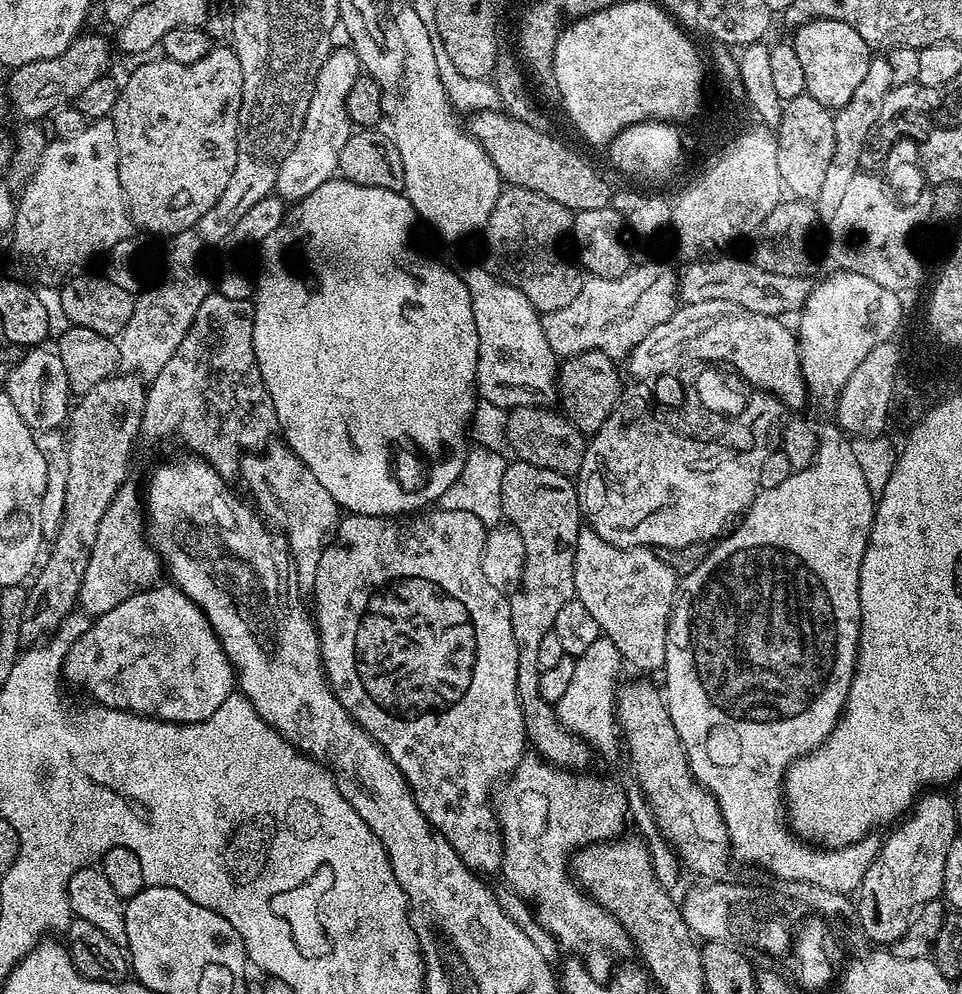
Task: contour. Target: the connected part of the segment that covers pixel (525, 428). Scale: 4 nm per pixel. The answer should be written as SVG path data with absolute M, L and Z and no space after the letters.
M527 404L507 409L506 438L511 451L515 459L530 462L530 466L542 466L563 476L575 477L584 461L585 433L579 432L567 416L544 407Z

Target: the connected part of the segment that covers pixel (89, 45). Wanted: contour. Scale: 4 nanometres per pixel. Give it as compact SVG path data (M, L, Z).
M81 34L62 54L45 60L35 60L21 68L11 69L8 80L8 100L20 118L25 121L43 121L60 108L69 107L90 82L109 75L108 63L112 60L113 45L104 36Z

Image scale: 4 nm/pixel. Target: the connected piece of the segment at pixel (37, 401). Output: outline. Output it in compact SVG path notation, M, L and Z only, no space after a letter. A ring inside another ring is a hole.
M48 346L29 348L21 355L14 367L10 368L7 378L2 383L2 390L14 402L22 422L33 433L60 428L67 421L70 411L70 389L66 370L62 367L62 358Z

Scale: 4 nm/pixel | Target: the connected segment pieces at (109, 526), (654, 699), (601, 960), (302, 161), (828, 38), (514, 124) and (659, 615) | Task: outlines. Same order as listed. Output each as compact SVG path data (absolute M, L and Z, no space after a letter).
M121 486L109 508L98 523L98 534L86 562L85 577L82 578L79 607L89 617L95 618L114 610L118 602L126 602L136 592L151 588L161 579L162 561L156 549L146 539L142 527L142 496L129 486Z
M628 684L625 688L623 685L616 694L616 718L626 756L628 752L632 759L632 768L636 771L636 780L656 815L657 826L668 835L673 850L680 855L681 862L690 871L697 872L700 878L708 882L723 881L728 876L728 860L730 861L726 824L718 802L692 777L692 772L688 769L688 755L678 738L678 730L674 730L674 722L668 713L661 689L652 684Z
M539 758L521 759L520 765L514 769L511 776L507 777L499 785L498 795L494 800L494 811L497 821L500 826L500 831L504 838L504 862L502 865L502 876L505 876L507 887L511 888L513 892L517 892L520 896L527 898L530 901L531 907L534 909L534 915L540 921L540 925L549 932L552 937L556 939L557 945L561 949L569 948L569 953L575 954L577 957L583 959L584 963L588 965L588 971L597 978L604 978L613 971L614 965L608 961L608 952L624 952L629 951L630 941L628 936L624 933L624 928L614 917L611 916L604 907L598 902L594 902L591 896L576 883L575 879L570 875L570 857L577 850L585 848L588 844L598 844L602 840L614 840L621 835L620 832L624 828L624 823L628 820L628 800L624 797L624 792L612 780L599 780L596 776L584 776L588 774L577 774L572 770L565 770L557 768L556 765L547 763Z
M351 50L333 51L324 64L323 75L329 80L317 83L312 92L312 101L306 110L306 118L302 130L298 134L298 142L294 142L294 150L286 154L286 162L278 170L275 195L285 202L295 202L314 194L318 186L333 179L338 172L338 154L342 154L342 146L352 137L354 125L348 116L344 103L353 80L361 75L360 61Z
M809 20L799 25L795 32L796 37L791 37L790 42L798 50L798 58L806 74L805 93L831 110L846 106L862 78L866 78L868 63L873 58L868 44L858 38L858 30L837 20Z
M504 110L473 112L467 117L466 127L471 132L472 137L486 150L490 162L494 162L500 179L505 185L534 190L538 194L542 194L546 198L566 206L573 213L609 207L614 193L613 189L608 189L607 182L578 153L571 152L562 141L555 140L555 135L546 132L539 133L538 130L534 130L533 127L528 126L525 122L516 120L515 117Z
M581 527L578 534L578 546L576 547L576 557L574 558L574 586L576 587L575 599L582 602L582 606L586 606L586 610L590 610L590 614L594 614L595 620L598 622L601 633L610 638L610 642L614 642L614 646L618 646L621 657L625 661L628 660L636 668L641 668L644 672L652 672L663 669L664 659L666 658L666 638L668 637L668 617L672 615L672 605L678 587L678 577L676 571L673 570L667 562L667 559L656 557L657 553L651 547L643 548L615 548L610 542L606 542L602 538L598 538L598 534L591 528Z

